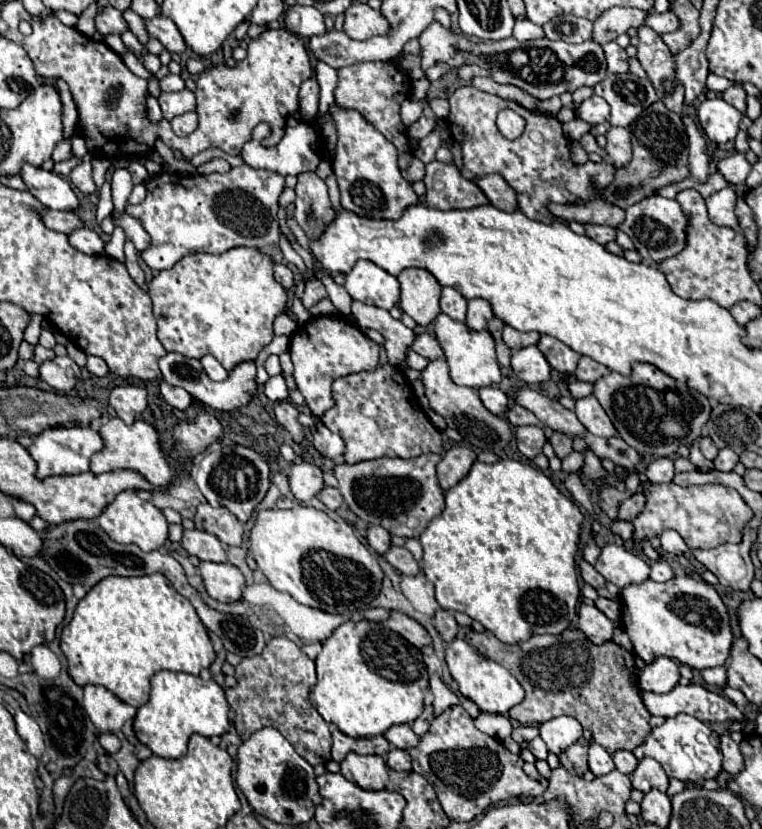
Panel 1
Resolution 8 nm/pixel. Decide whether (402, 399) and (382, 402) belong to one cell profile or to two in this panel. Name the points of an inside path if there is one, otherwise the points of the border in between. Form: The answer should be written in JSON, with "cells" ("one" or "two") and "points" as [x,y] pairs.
{"cells":"one","points":[[393,401]]}

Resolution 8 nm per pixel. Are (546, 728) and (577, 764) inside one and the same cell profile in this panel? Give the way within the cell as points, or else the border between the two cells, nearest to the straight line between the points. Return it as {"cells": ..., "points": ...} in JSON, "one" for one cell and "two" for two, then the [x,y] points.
{"cells":"two","points":[[559,756],[562,752],[566,752],[566,750],[569,747],[571,747],[571,745],[573,745],[573,743],[576,743],[580,738],[585,737]]}

